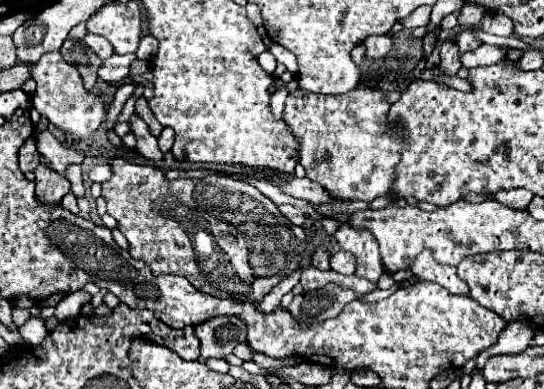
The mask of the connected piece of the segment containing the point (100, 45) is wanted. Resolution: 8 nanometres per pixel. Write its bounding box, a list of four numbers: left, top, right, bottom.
[84,35,114,59]

